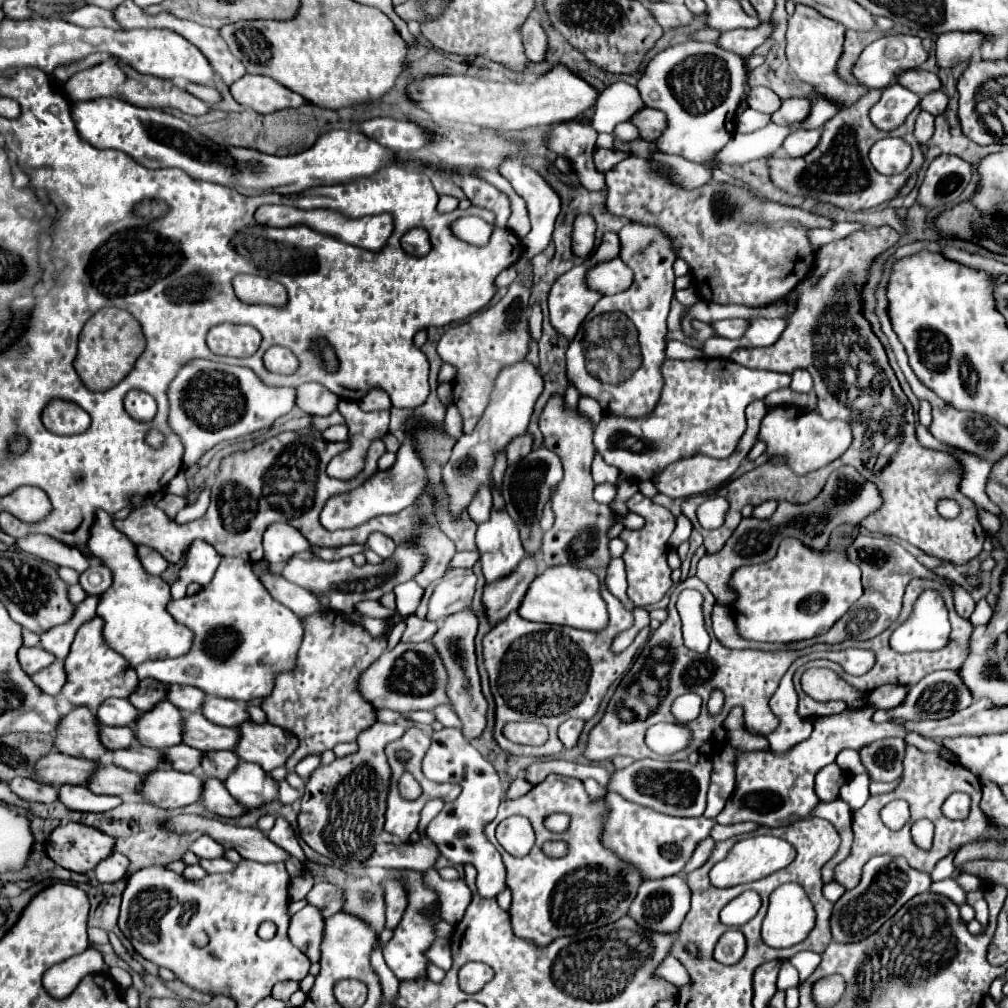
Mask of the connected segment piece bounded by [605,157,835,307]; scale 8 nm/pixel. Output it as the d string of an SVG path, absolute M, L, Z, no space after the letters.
M629 157L615 165L607 175L607 201L605 207L613 215L627 217L631 221L643 221L649 225L659 225L669 229L671 237L675 237L675 247L679 257L691 265L693 283L699 287L699 293L707 301L715 303L739 303L739 305L765 305L777 301L791 293L801 279L809 275L813 261L817 259L817 249L809 243L809 229L829 229L835 221L827 217L819 217L801 207L773 203L755 195L749 187L737 187L729 183L717 183L711 179L709 183L689 191L675 185L669 175L661 175L653 169L649 159Z

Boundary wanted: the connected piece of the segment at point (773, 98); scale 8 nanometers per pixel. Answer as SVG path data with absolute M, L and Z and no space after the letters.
M755 87L747 91L747 101L749 107L759 111L759 113L767 113L771 115L773 111L777 111L781 107L781 99L767 87Z

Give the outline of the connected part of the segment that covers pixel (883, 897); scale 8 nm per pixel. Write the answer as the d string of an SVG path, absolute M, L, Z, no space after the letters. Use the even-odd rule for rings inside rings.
M879 855L873 857L863 867L861 883L855 889L843 893L843 897L835 903L831 917L831 933L837 943L855 943L869 935L873 935L887 919L891 919L911 897L929 891L931 877L927 873L919 873L911 869L903 857Z

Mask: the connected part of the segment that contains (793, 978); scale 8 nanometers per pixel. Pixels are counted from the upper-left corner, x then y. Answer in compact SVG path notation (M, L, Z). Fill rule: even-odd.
M789 961L783 963L783 965L781 965L781 971L779 971L779 979L777 979L777 989L785 991L785 989L789 989L789 987L797 987L797 983L799 983L799 973L797 973L797 969L795 969Z

